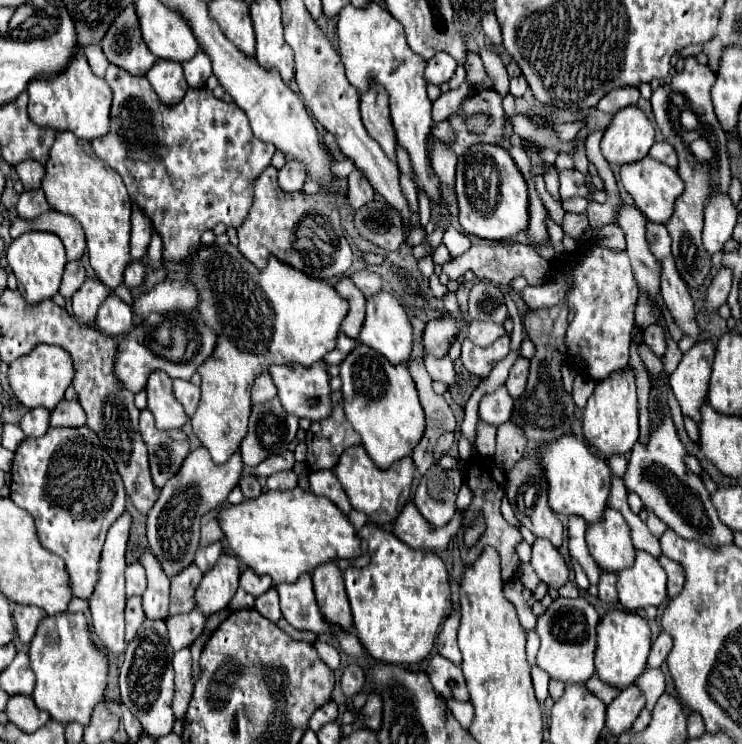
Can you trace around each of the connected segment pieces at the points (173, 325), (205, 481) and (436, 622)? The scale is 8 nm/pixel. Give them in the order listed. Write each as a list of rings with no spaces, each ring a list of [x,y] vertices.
[[[177,310],[167,314],[153,314],[145,324],[135,326],[117,344],[113,362],[113,376],[129,392],[141,392],[151,370],[165,370],[169,378],[189,380],[197,366],[213,352],[217,336],[201,322],[195,310]]]
[[[199,446],[197,450],[189,452],[185,464],[181,466],[181,472],[169,478],[169,484],[161,488],[159,498],[147,518],[147,538],[149,538],[149,548],[159,558],[163,570],[169,576],[175,576],[193,562],[193,556],[199,546],[201,516],[219,508],[227,500],[227,494],[239,482],[241,472],[243,472],[241,452],[235,452],[225,464],[217,466],[213,464],[207,448]]]
[[[365,524],[357,534],[359,534],[361,540],[367,542],[369,564],[363,566],[363,568],[351,566],[343,574],[347,596],[349,596],[349,602],[351,602],[353,626],[355,626],[357,638],[361,640],[365,650],[377,660],[385,660],[389,664],[421,662],[431,652],[441,624],[453,612],[447,568],[435,552],[411,548],[405,542],[401,542],[395,534],[385,532],[381,528],[375,528],[373,524]]]

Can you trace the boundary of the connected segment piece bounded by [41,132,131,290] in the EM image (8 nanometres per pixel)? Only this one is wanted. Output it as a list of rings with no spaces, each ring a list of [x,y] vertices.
[[[55,132],[41,188],[53,210],[81,224],[87,238],[91,268],[109,290],[117,288],[123,282],[125,266],[131,262],[131,202],[121,176],[93,154],[87,140],[77,140],[73,132]]]

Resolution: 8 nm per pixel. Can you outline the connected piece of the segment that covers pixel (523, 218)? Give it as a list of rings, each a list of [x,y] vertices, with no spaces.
[[[475,144],[457,162],[457,202],[461,228],[489,242],[501,242],[517,236],[529,226],[529,190],[527,180],[517,172],[513,158],[501,146]]]

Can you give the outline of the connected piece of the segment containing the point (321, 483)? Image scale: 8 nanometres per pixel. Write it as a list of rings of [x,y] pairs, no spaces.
[[[317,470],[317,472],[313,472],[309,476],[309,486],[311,486],[311,492],[313,494],[325,496],[325,498],[333,500],[343,514],[349,514],[351,512],[349,498],[345,496],[341,484],[337,482],[337,478],[335,478],[335,474],[331,470]]]

